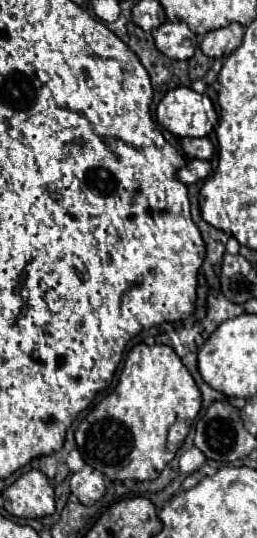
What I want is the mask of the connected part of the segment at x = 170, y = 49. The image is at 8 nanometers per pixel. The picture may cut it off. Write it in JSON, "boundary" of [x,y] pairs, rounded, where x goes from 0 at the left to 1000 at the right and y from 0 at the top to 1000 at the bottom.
{"boundary":[[[646,39],[623,54],[599,54],[599,76],[623,99],[685,113],[732,113],[763,91],[763,65],[732,54],[732,46]]]}

